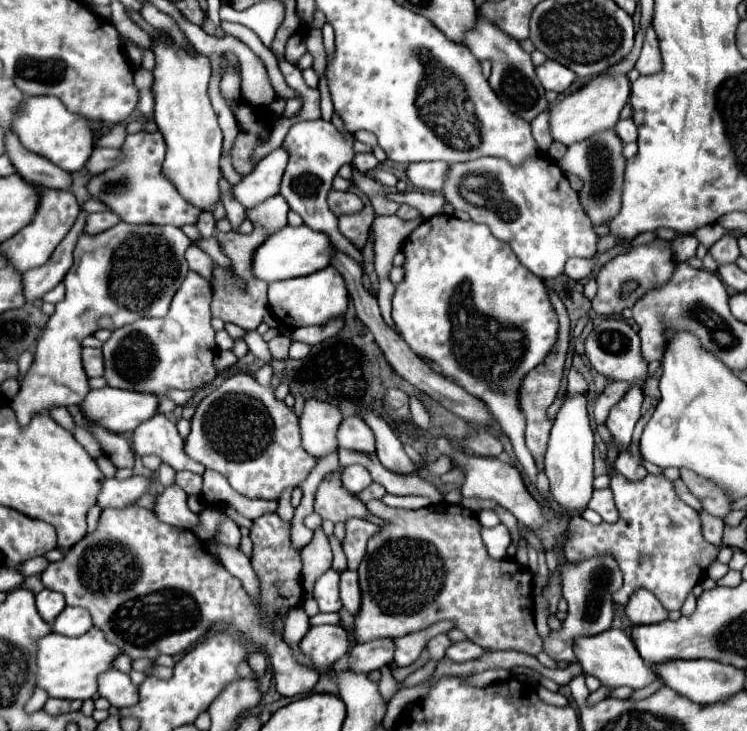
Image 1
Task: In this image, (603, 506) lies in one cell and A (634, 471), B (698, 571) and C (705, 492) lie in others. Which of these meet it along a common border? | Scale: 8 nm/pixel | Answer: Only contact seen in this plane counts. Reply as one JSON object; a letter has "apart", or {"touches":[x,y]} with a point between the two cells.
{"A":"apart","B":{"touches":[616,507]},"C":"apart"}

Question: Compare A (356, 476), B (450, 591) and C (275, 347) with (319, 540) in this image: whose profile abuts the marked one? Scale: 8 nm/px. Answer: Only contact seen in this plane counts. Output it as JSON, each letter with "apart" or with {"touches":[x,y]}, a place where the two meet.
{"A":"apart","B":"apart","C":"apart"}

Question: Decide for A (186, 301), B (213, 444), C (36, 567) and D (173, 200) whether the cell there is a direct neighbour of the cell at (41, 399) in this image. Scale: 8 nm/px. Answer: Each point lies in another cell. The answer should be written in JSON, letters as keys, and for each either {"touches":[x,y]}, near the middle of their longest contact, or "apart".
{"A":{"touches":[155,316]},"B":"apart","C":"apart","D":{"touches":[150,223]}}

